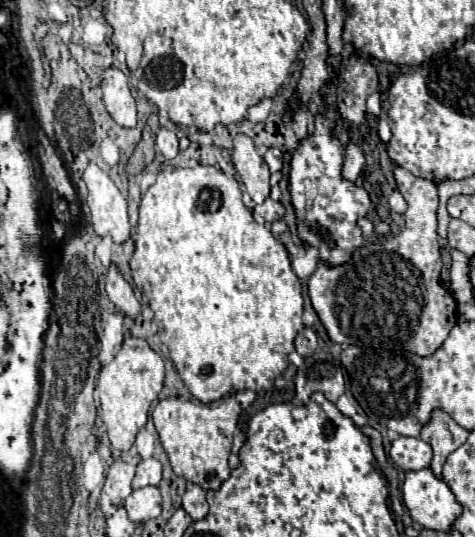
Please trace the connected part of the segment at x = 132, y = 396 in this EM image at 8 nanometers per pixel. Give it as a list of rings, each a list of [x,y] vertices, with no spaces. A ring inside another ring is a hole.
[[[126,337],[122,349],[116,353],[112,363],[104,365],[96,383],[98,401],[100,401],[100,419],[108,429],[112,445],[120,451],[126,451],[134,445],[136,433],[146,425],[148,409],[152,401],[162,391],[164,383],[164,361],[158,353],[150,349],[144,339]]]

